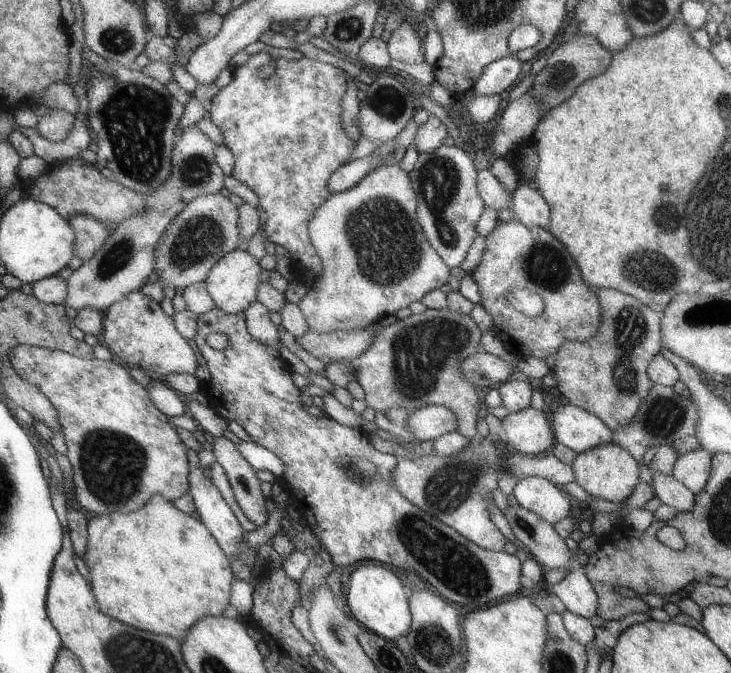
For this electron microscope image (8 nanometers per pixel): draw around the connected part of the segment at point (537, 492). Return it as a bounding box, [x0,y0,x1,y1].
[513,476,572,525]

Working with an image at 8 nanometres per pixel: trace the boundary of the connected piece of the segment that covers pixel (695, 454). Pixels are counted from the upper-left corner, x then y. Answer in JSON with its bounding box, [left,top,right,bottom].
[673,449,712,494]

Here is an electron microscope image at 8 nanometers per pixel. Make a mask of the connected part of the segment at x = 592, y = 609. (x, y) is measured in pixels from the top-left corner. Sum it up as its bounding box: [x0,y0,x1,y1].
[547,565,598,619]

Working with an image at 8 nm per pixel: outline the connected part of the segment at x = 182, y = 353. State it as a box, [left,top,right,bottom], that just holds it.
[102,289,198,380]

